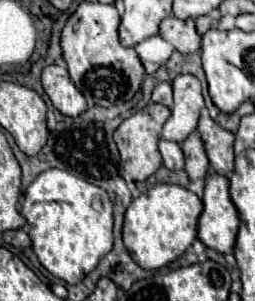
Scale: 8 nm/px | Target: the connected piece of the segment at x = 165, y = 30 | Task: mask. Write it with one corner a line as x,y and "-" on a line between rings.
167,16
159,26
159,36
165,38
181,54
197,52
201,46
201,38
191,18
179,20
175,16

